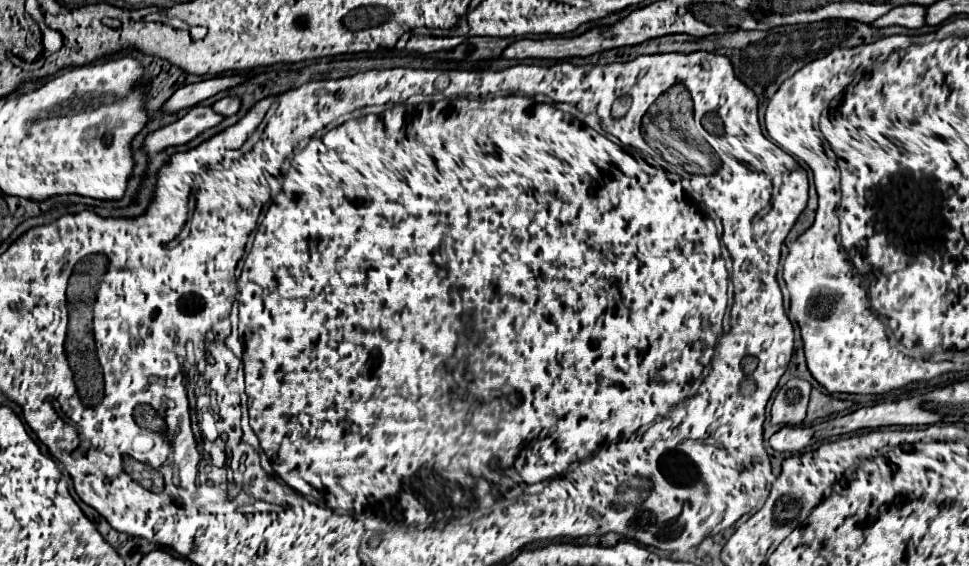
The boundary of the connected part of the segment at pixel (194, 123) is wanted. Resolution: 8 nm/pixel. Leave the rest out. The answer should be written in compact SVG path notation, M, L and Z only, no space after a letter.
M194 106L184 118L150 132L144 138L142 150L146 154L154 154L154 152L160 152L168 146L186 144L192 138L196 138L200 132L216 126L218 122L222 122L222 116L216 114L214 110L210 110L208 106Z

